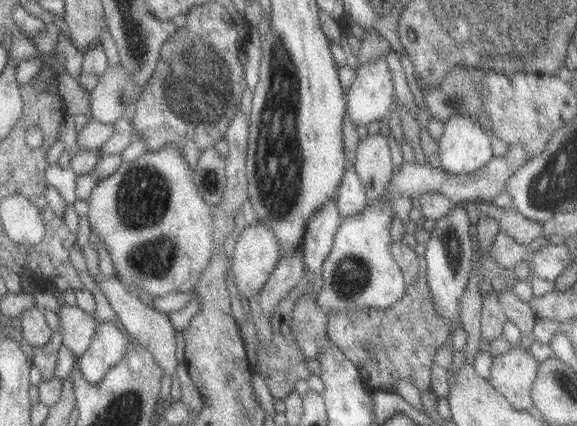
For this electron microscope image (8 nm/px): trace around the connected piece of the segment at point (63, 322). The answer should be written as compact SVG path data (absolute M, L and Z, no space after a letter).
M62 301L58 304L57 325L62 332L61 345L68 348L75 356L82 355L94 335L97 321L77 306L68 306Z

